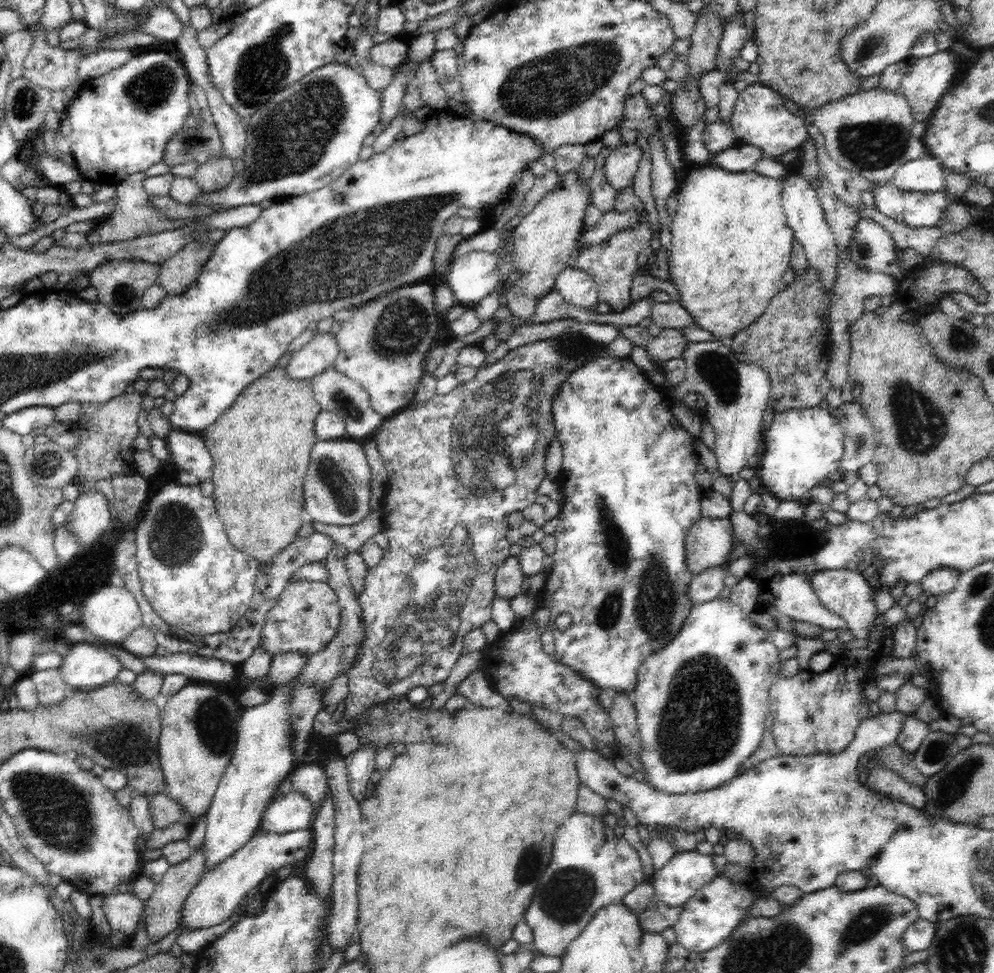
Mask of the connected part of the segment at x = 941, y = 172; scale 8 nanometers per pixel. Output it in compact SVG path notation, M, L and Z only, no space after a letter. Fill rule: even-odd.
M930 154L904 163L891 178L893 186L910 192L938 192L945 188L947 171Z

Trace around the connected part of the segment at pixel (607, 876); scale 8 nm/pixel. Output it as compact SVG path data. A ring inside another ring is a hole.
M577 810L572 814L572 818L568 818L564 826L558 828L554 856L547 870L542 874L536 894L523 916L523 920L532 929L534 935L532 946L542 955L554 957L564 955L570 944L594 918L596 912L616 901L622 901L630 890L649 881L642 868L638 852L624 838L618 838L612 828L604 825L604 817L580 814Z

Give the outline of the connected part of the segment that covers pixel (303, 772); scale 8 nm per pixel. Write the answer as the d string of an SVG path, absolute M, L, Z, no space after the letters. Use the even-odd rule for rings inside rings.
M300 764L291 774L292 788L311 800L314 805L325 799L330 791L328 779L322 766Z

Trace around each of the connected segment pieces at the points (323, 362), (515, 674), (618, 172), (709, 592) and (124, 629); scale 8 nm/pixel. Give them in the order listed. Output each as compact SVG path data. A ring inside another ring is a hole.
M316 333L308 344L291 350L292 359L286 367L288 379L310 380L335 366L338 354L338 340L334 335Z
M538 610L533 611L528 618L519 620L512 630L502 632L494 642L489 643L482 659L486 678L504 699L516 697L524 702L544 706L565 717L578 717L582 719L595 741L604 746L616 745L617 738L611 725L609 711L599 705L601 688L556 660L554 655L542 650L540 636L546 628L531 621L531 616L539 613L541 612Z
M622 144L620 147L611 149L606 158L602 172L610 186L617 191L632 185L638 163L642 160L642 149L637 144Z
M722 565L707 568L692 577L688 586L688 599L693 605L708 603L718 598L720 590L724 588L726 569Z
M104 585L98 592L86 598L86 602L80 606L80 611L80 624L84 628L87 628L98 639L118 646L131 632L143 625L142 613L137 600L125 586Z

